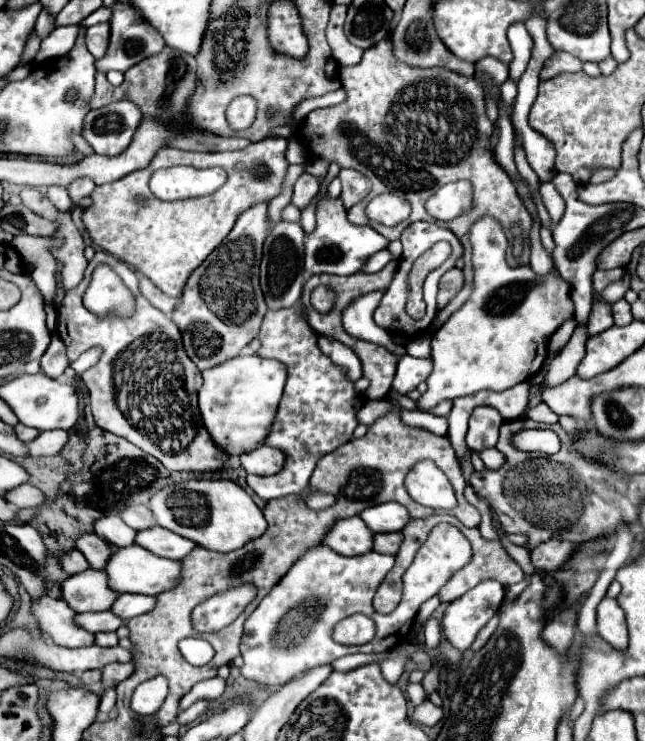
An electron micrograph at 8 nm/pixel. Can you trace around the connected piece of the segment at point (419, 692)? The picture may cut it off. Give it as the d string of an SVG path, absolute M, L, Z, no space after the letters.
M409 683L407 685L407 693L409 693L409 699L411 699L413 705L423 703L423 699L425 699L425 691L423 691L421 683Z

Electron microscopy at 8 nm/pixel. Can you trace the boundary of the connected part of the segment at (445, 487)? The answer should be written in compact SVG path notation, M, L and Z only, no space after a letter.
M418 462L405 477L407 493L413 500L431 509L449 511L457 505L453 487L434 462Z

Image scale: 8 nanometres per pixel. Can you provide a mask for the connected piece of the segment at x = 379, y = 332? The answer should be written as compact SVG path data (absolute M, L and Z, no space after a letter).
M373 291L373 293L367 293L367 295L353 299L343 311L343 317L341 317L343 329L351 337L387 347L390 352L400 358L406 354L405 346L393 343L391 335L387 335L385 329L379 329L373 321L373 311L377 309L381 297L383 297L381 291Z

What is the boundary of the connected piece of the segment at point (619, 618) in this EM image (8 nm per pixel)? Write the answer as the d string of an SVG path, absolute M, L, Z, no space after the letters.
M603 599L597 607L597 633L611 643L617 651L627 649L627 625L623 609L617 605L615 599Z

